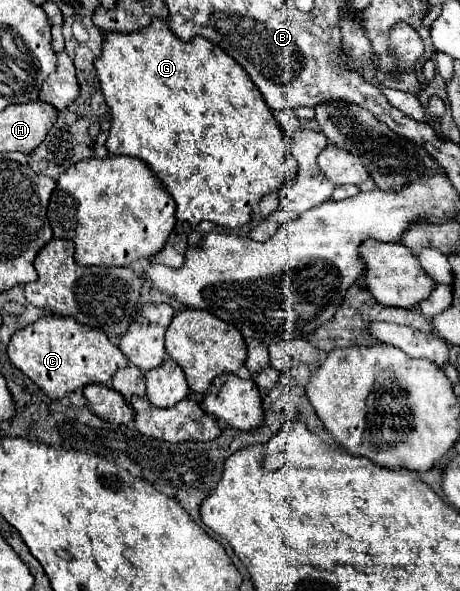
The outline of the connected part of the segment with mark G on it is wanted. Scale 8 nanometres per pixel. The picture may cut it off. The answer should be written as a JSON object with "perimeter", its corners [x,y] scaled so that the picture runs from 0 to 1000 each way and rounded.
{"perimeter":[[[333,32],[320,46],[289,52],[289,56],[254,56],[254,52],[228,56],[224,76],[220,76],[220,93],[215,93],[215,100],[207,100],[202,110],[211,120],[211,134],[220,140],[220,157],[228,164],[228,174],[237,178],[237,191],[241,191],[241,218],[237,218],[237,235],[228,242],[228,249],[246,262],[289,262],[289,266],[302,266],[307,272],[315,272],[333,286],[333,293],[354,306],[359,320],[372,327],[372,333],[385,347],[389,374],[407,374],[424,384],[441,371],[450,371],[459,377],[485,381],[485,384],[520,387],[541,374],[550,350],[563,343],[563,337],[576,327],[607,323],[607,316],[615,316],[615,310],[624,310],[633,299],[641,299],[646,276],[641,276],[641,266],[633,262],[624,232],[615,228],[607,208],[589,195],[589,184],[572,174],[563,151],[546,140],[546,134],[537,134],[528,113],[520,113],[520,107],[511,107],[511,100],[502,100],[480,80],[472,80],[454,66],[424,63],[402,73],[389,63],[380,63],[380,56],[367,49],[359,32]]]}

